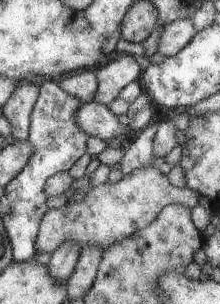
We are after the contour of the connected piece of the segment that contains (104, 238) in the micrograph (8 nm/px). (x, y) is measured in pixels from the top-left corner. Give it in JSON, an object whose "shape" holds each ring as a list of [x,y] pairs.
{"shape":[[[153,166],[139,167],[129,174],[123,175],[123,178],[115,184],[100,184],[83,197],[75,198],[65,203],[61,208],[48,209],[43,215],[37,238],[35,239],[35,248],[37,253],[52,253],[64,240],[76,240],[81,248],[86,244],[97,244],[104,250],[118,243],[120,240],[131,236],[135,231],[149,226],[162,208],[170,204],[180,204],[192,209],[199,204],[200,193],[189,187],[174,187],[169,183],[167,176],[161,174],[158,168]]]}

